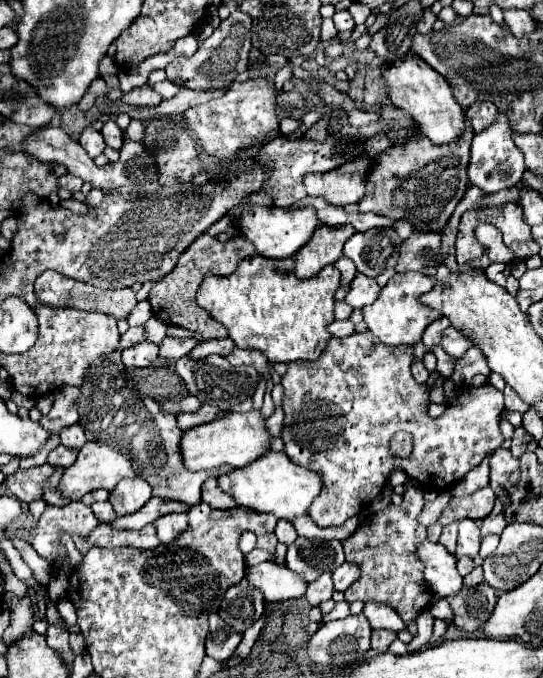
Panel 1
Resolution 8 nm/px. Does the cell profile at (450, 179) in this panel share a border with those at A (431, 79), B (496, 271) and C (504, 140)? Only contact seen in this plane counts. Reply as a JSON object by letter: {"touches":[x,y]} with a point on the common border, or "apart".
{"A":{"touches":[443,143]},"B":"apart","C":{"touches":[469,158]}}

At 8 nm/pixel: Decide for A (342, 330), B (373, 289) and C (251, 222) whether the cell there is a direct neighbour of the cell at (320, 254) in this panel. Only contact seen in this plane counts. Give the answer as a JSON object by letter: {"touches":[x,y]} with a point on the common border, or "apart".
{"A":"apart","B":"apart","C":{"touches":[308,241]}}

